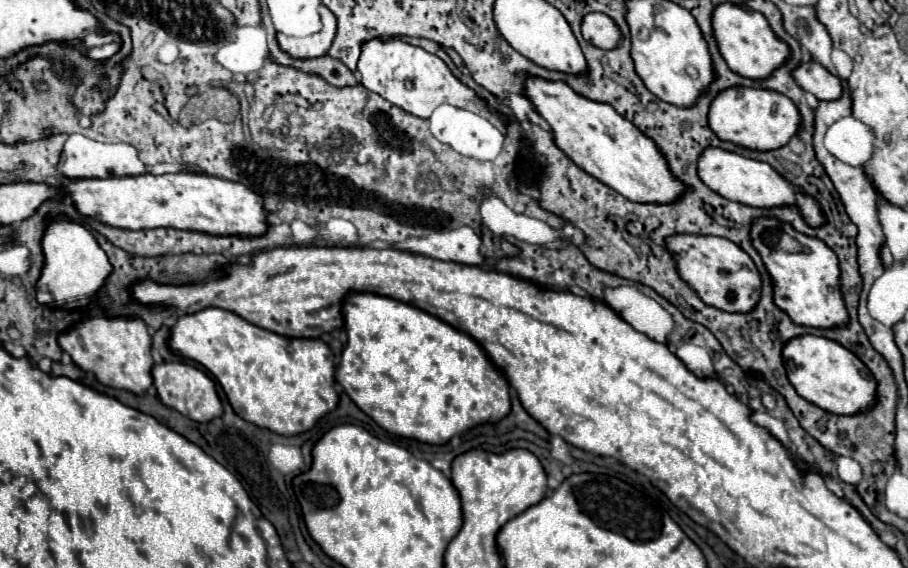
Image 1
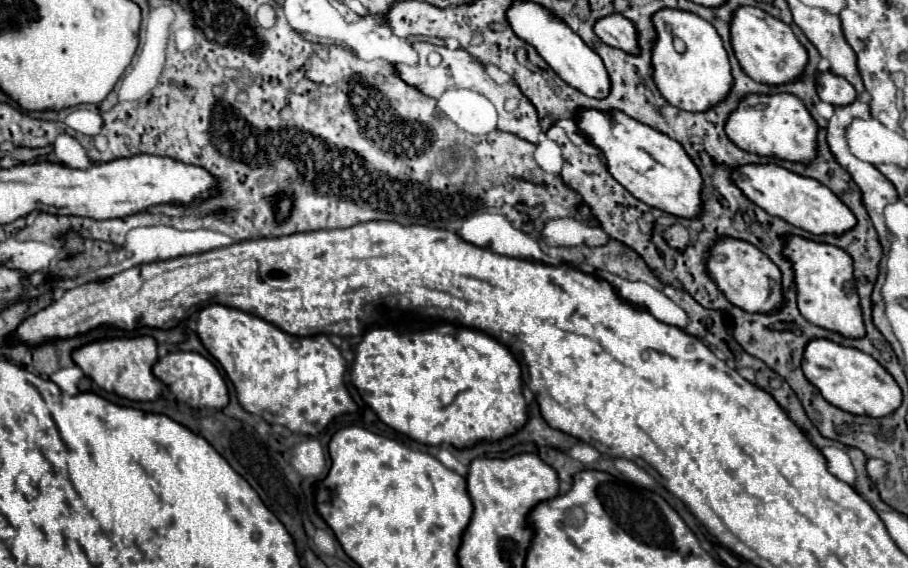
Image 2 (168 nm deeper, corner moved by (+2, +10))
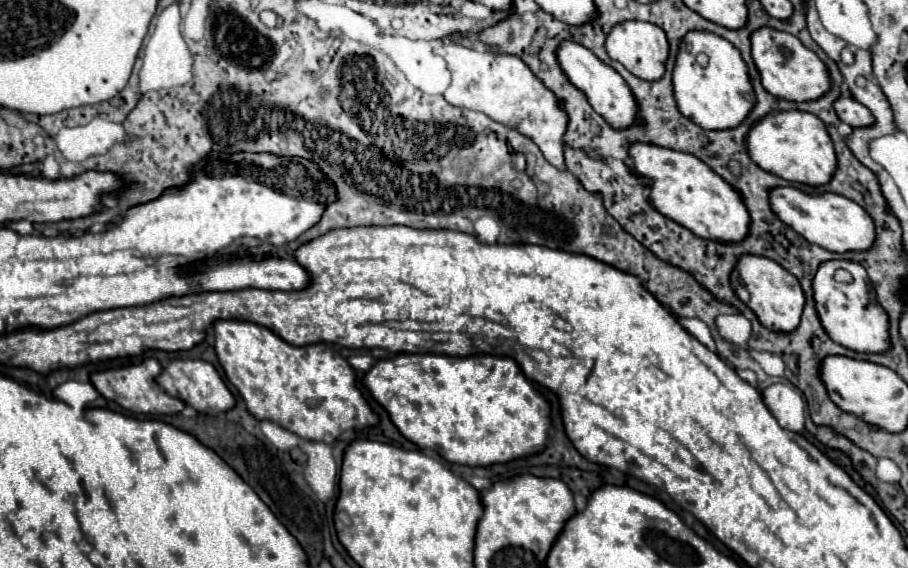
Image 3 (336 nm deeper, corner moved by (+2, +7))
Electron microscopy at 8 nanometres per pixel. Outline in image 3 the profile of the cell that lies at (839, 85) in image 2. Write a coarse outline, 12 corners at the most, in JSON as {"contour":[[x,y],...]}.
{"contour":[[840,96],[834,110],[852,128],[874,122],[870,110]]}

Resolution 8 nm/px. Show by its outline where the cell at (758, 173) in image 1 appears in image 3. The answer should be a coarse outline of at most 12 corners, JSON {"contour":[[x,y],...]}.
{"contour":[[794,186],[772,212],[830,252],[868,250],[874,222],[856,202]]}

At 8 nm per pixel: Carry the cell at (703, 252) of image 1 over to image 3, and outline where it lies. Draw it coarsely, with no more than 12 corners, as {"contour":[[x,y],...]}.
{"contour":[[742,254],[736,296],[774,332],[798,326],[804,292],[778,262]]}

